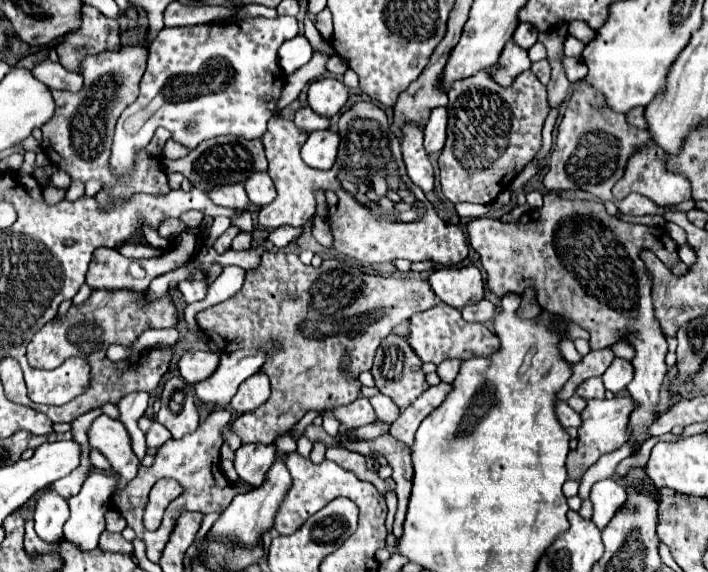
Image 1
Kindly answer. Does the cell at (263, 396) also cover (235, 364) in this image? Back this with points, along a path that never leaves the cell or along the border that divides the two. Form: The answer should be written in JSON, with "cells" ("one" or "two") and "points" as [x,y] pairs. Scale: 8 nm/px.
{"cells":"two","points":[[230,407],[231,400],[237,393],[241,382],[244,382],[247,378],[260,371]]}

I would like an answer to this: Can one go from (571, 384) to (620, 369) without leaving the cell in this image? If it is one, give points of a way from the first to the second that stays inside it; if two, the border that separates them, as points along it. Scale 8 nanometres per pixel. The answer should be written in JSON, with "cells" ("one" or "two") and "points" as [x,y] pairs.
{"cells":"two","points":[[602,378],[603,374],[605,374],[605,370],[607,370],[607,368],[611,366],[613,360],[615,360],[616,357]]}

